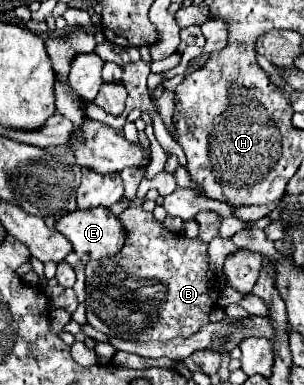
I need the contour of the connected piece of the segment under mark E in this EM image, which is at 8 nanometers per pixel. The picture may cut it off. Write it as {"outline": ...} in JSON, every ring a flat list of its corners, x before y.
{"outline":[[105,207,77,209,73,213,67,213,61,219,57,219,55,229,69,239,69,243,73,245,73,251,77,253,77,257,83,263,89,263,93,259,115,255,121,249,121,243,125,241,125,229,121,227,119,219,113,217]]}

